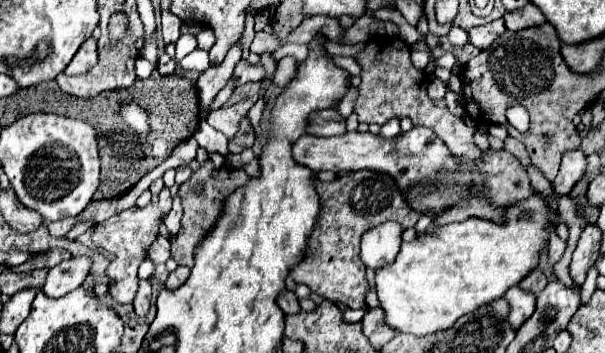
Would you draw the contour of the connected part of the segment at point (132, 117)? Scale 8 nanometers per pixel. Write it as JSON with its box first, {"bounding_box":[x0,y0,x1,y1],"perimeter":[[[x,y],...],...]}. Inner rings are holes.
{"bounding_box":[120,103,148,133],"perimeter":[[[136,103],[126,105],[120,115],[122,115],[122,119],[124,119],[132,129],[136,129],[138,133],[146,133],[146,131],[148,131],[148,115],[146,115],[146,111],[144,111],[142,107],[138,107]]]}

